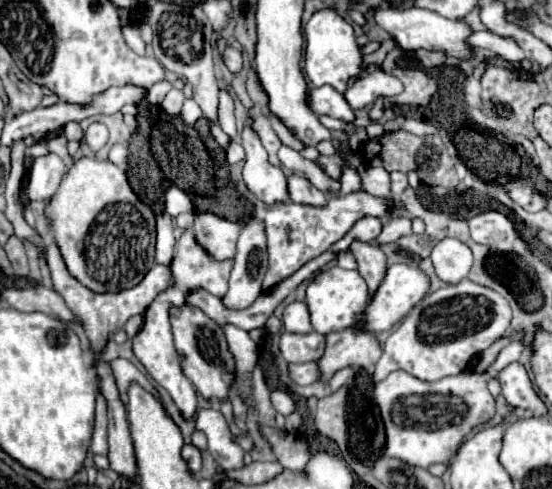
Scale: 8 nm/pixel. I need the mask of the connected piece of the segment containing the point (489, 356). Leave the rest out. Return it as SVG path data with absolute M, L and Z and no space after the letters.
M501 337L501 339L497 339L487 351L483 351L481 353L481 357L479 357L479 363L477 363L477 367L475 367L475 371L479 371L479 373L483 373L485 369L487 369L487 365L489 363L493 363L495 361L495 357L497 357L497 353L505 347L505 345L509 345L513 339L511 337Z

